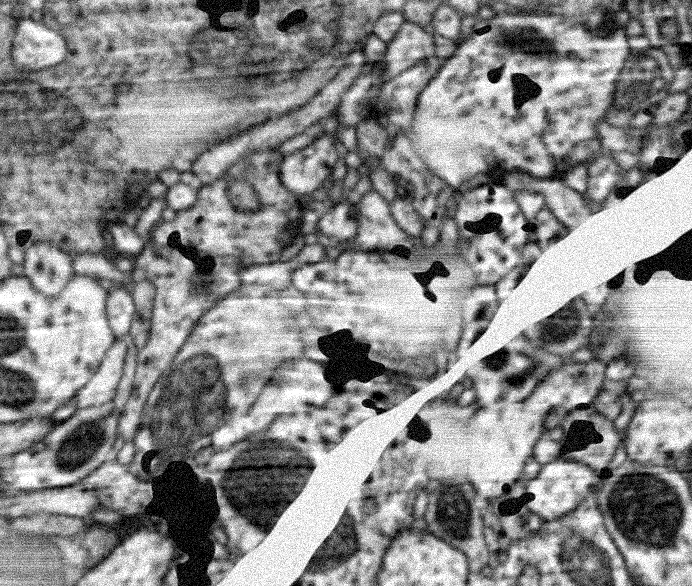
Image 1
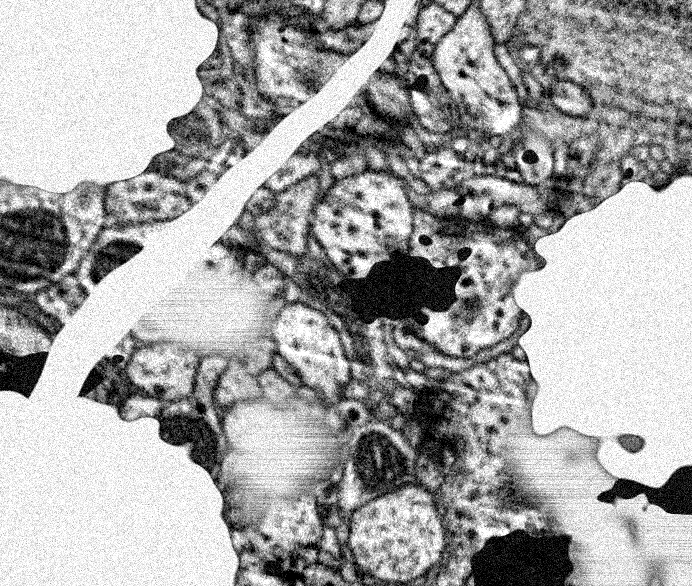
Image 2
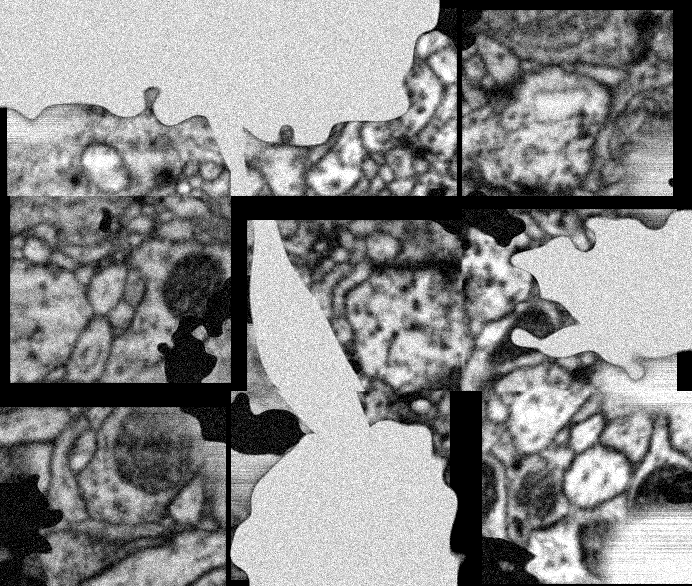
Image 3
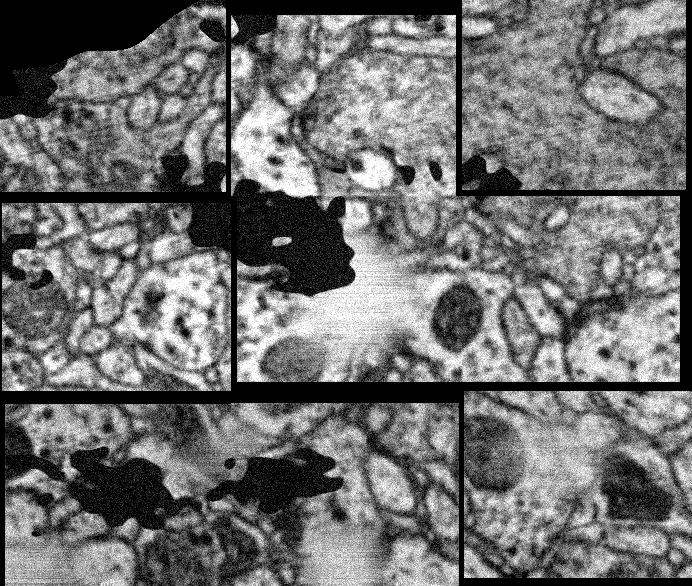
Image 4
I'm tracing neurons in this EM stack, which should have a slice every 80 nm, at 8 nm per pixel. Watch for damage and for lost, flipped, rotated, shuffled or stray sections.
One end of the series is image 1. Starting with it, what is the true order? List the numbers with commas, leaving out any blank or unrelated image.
1, 3, 2, 4

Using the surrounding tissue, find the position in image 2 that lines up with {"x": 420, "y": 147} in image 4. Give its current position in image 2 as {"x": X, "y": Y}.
{"x": 623, "y": 81}

